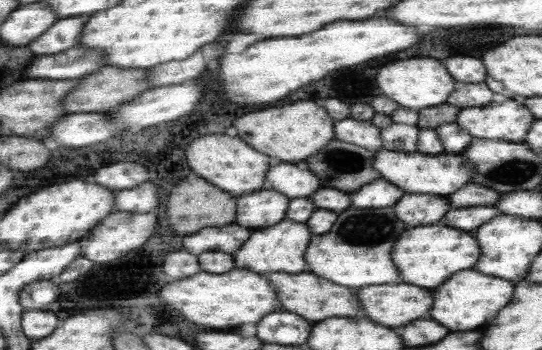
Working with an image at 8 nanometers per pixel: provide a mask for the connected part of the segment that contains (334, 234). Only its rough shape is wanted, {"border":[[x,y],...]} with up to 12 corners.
{"border":[[392,206],[354,208],[316,234],[314,274],[340,286],[400,284]]}

